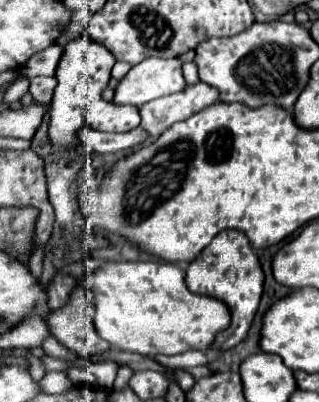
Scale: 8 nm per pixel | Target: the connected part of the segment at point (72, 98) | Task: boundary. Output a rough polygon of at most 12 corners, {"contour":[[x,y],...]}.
{"contour":[[89,35],[57,65],[49,141],[81,145],[85,109],[101,99],[115,65]]}

